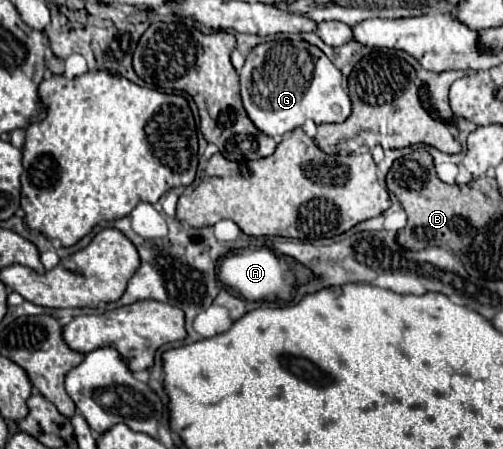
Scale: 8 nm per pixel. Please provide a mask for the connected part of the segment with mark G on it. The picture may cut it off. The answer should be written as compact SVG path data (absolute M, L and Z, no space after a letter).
M278 39L256 45L240 71L240 83L248 117L270 137L294 131L306 119L322 125L342 123L350 117L350 97L342 89L340 69L318 47L308 43L294 45L290 39Z

